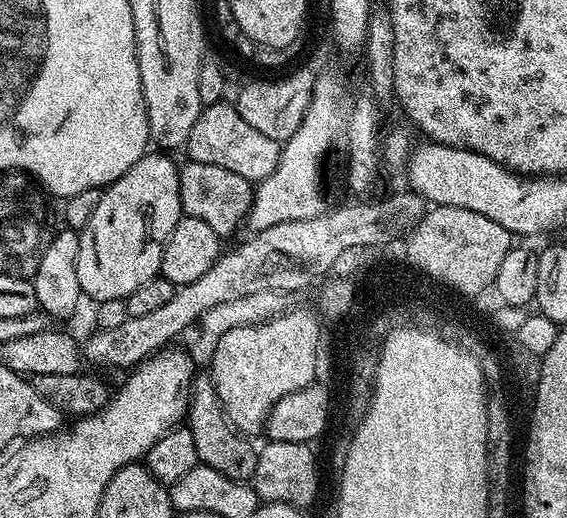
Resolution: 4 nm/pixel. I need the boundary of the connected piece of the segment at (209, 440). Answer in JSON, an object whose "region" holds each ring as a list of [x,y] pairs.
{"region":[[[195,375],[184,420],[192,430],[192,439],[196,442],[196,454],[201,463],[224,474],[224,478],[243,482],[253,481],[258,452],[246,441],[249,439],[235,431],[230,421],[226,419],[226,411],[222,409],[222,404],[218,401],[218,395],[209,375]]]}

